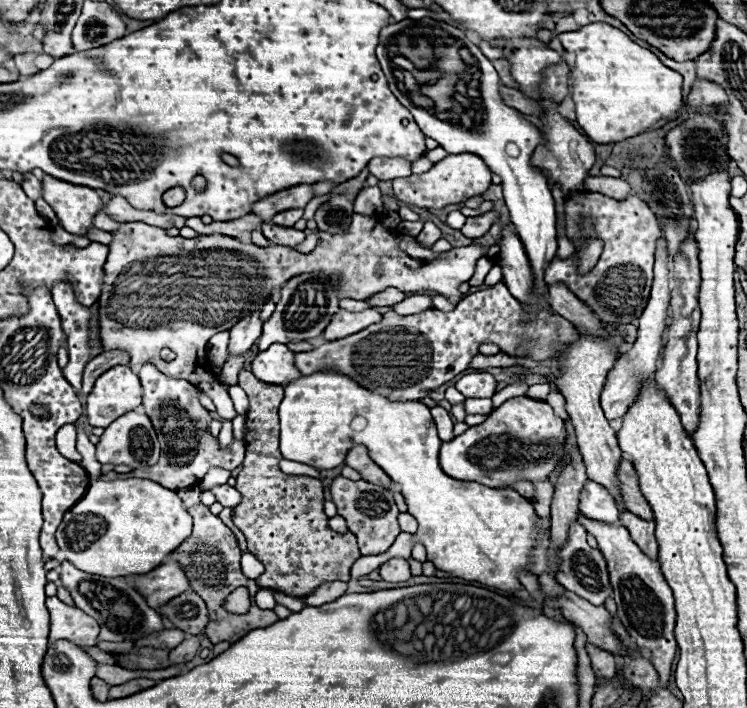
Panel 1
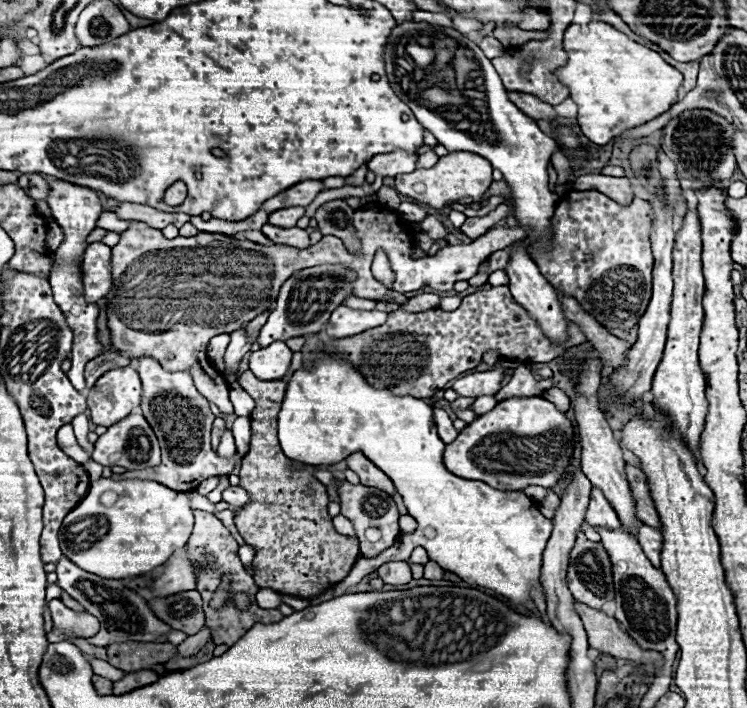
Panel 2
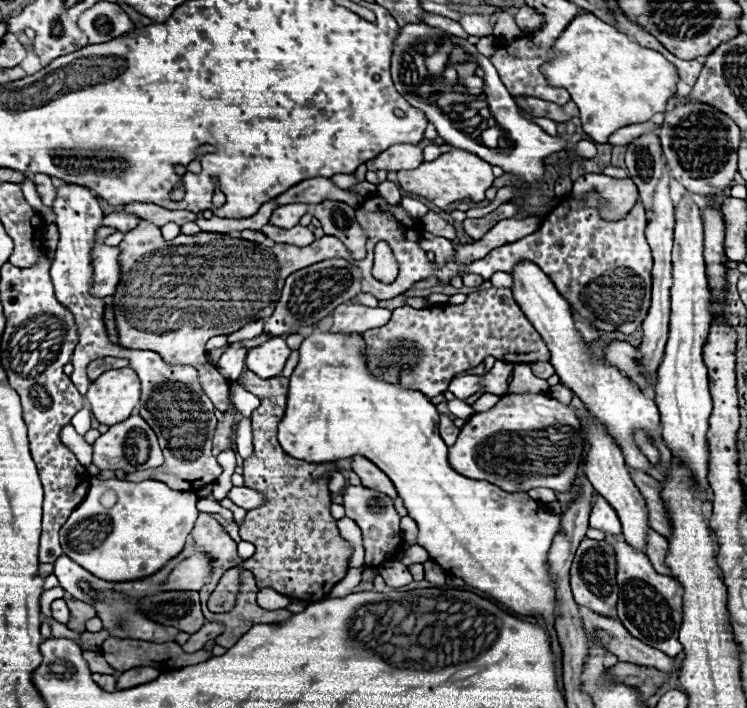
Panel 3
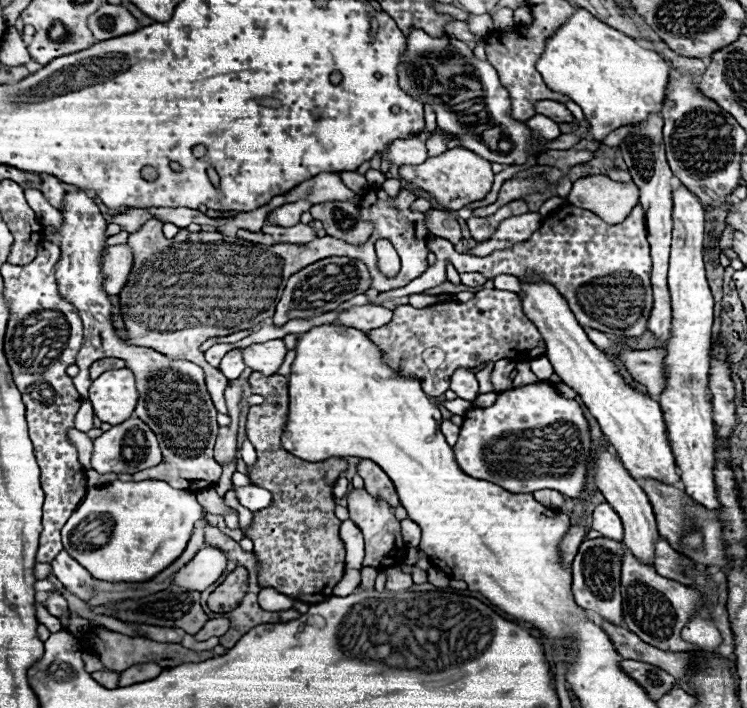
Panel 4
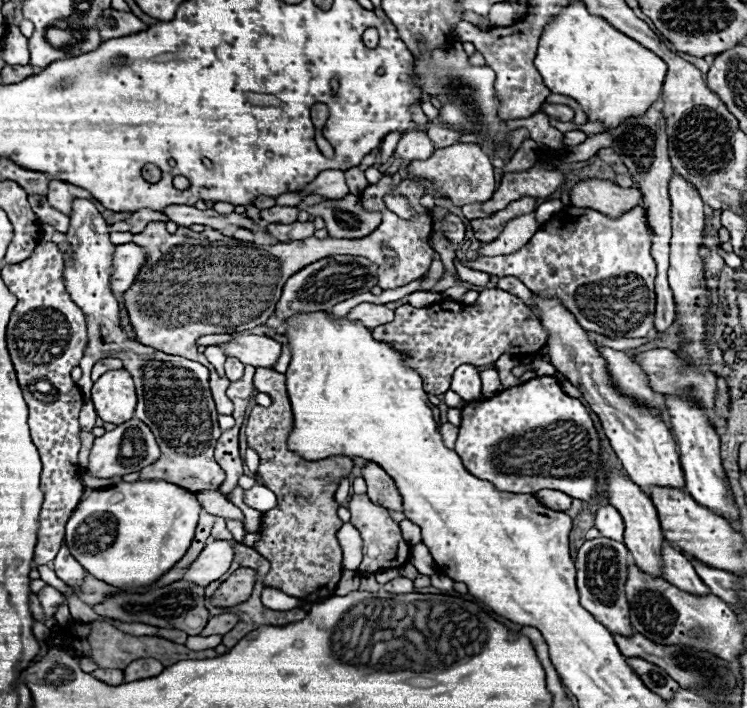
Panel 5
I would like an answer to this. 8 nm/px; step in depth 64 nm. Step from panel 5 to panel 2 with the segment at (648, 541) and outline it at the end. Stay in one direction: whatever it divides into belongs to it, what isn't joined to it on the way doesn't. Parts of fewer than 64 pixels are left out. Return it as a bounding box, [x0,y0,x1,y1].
[574,354,642,538]

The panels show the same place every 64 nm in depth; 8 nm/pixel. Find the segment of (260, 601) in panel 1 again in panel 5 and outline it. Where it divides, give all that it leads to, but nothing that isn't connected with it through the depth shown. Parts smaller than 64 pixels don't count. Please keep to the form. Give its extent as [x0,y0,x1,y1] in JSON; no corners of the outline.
[262,588,300,610]

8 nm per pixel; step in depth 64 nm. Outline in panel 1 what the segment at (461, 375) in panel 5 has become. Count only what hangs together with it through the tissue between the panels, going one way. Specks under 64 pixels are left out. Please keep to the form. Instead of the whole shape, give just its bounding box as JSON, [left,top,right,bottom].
[456,372,496,398]

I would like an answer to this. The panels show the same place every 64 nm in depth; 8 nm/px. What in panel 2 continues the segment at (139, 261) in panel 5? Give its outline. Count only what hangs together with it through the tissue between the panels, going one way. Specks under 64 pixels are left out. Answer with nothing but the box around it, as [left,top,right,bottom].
[84,242,112,302]

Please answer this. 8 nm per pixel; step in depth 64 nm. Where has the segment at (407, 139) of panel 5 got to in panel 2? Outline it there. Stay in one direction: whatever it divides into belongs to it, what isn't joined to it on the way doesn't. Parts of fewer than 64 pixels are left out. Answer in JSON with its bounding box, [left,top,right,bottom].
[368,150,418,176]

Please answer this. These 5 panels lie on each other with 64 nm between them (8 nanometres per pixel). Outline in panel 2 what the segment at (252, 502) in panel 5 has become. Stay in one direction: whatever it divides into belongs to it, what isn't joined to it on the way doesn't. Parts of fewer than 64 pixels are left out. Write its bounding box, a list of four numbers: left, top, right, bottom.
[222,486,250,508]

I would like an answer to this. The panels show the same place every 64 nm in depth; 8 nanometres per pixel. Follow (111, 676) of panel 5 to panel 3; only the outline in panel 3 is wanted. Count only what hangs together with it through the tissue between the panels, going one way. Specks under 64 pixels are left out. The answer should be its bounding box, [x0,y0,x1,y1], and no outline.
[92,674,116,692]

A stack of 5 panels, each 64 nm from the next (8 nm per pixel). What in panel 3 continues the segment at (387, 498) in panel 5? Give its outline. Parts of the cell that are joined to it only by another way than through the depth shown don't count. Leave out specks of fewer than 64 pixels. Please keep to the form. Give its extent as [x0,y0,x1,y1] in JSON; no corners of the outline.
[352,456,396,500]

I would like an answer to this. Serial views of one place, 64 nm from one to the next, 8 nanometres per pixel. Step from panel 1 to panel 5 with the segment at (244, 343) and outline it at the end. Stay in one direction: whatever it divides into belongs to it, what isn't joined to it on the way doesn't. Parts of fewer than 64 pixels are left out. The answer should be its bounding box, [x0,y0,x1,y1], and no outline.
[226,358,244,382]

